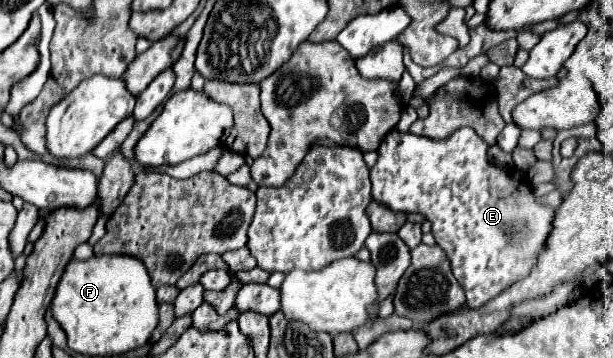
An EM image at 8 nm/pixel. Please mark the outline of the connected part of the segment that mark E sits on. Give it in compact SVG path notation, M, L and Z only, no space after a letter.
M459 128L445 140L431 140L425 136L393 130L383 138L377 150L379 158L369 170L371 198L375 202L393 212L423 214L425 220L431 222L431 234L447 254L453 276L465 290L469 308L483 306L511 284L531 274L537 254L545 248L547 236L551 234L551 222L555 218L555 208L539 204L525 178L523 192L519 192L521 178L515 176L511 168L503 170L495 162L489 162L487 148L489 146L483 142L483 138L479 138L471 128Z

